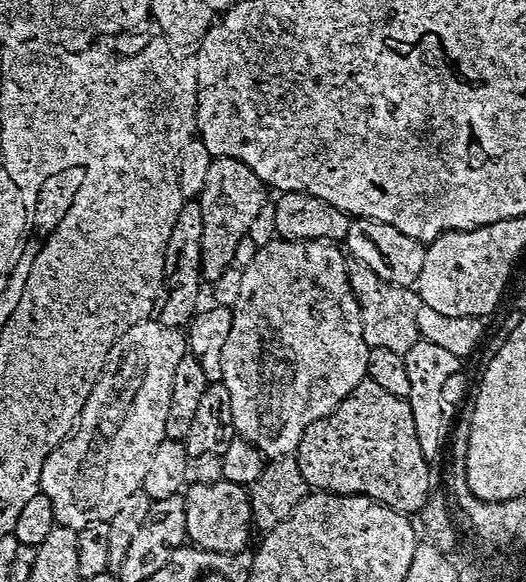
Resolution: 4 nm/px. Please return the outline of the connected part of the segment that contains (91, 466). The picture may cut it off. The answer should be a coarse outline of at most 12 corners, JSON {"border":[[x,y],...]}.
{"border":[[186,335],[111,348],[43,464],[56,525],[108,523],[166,439]]}

